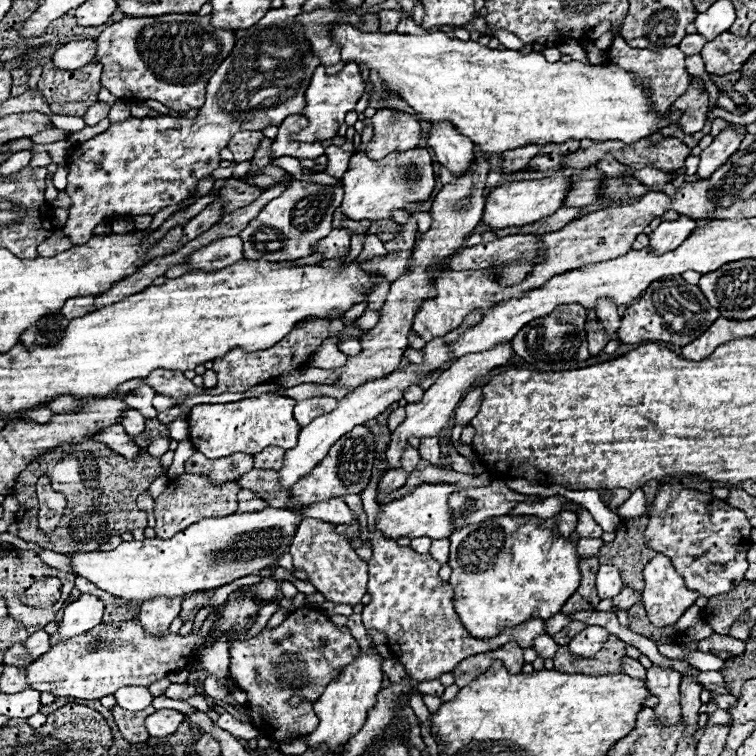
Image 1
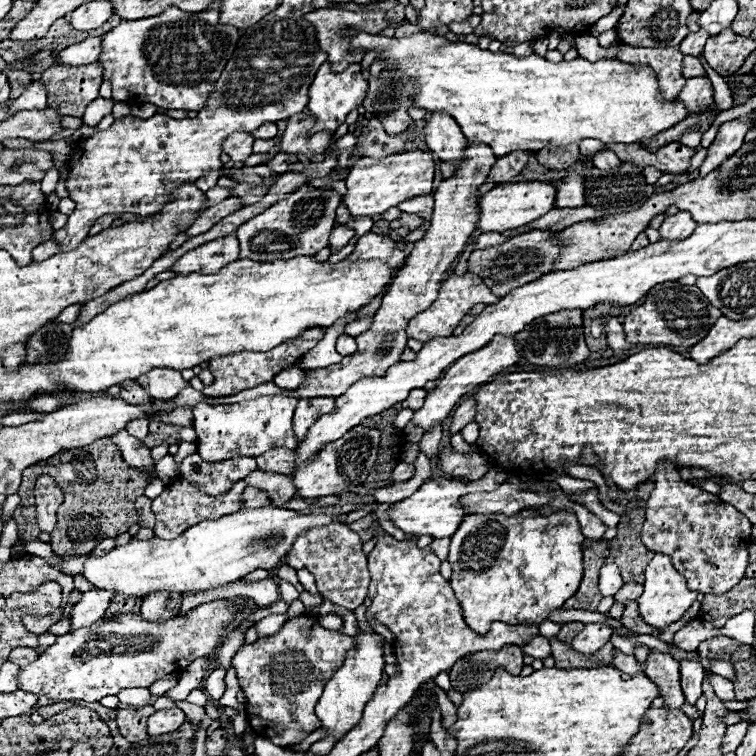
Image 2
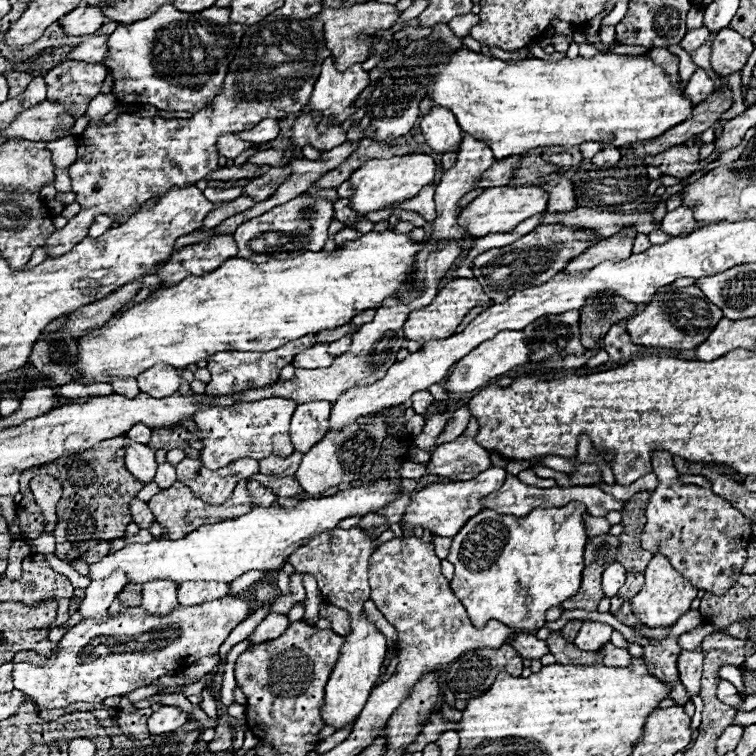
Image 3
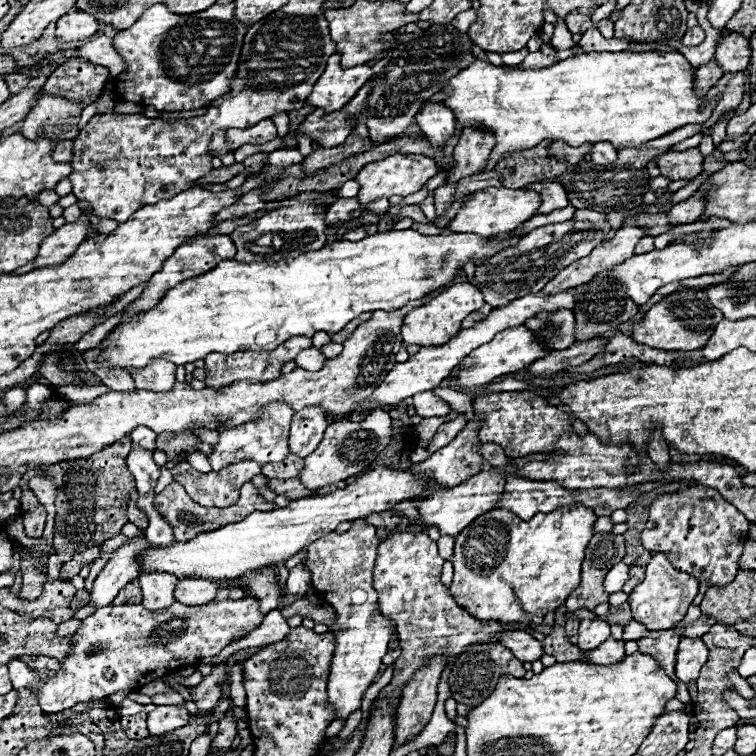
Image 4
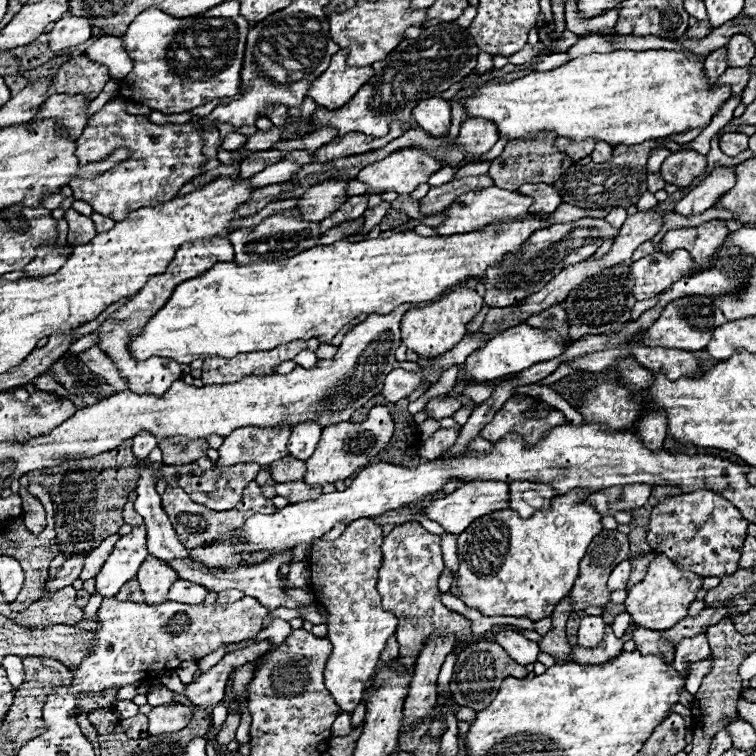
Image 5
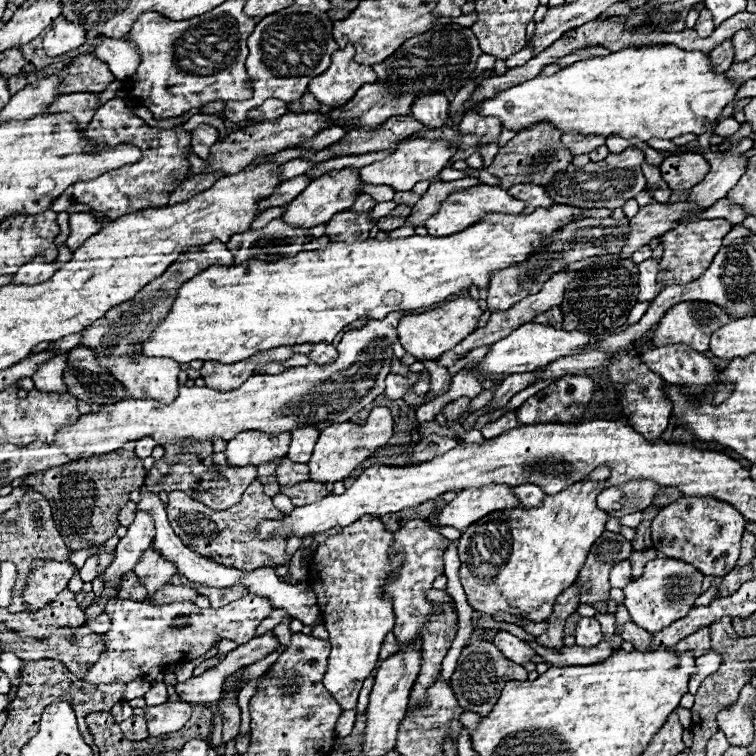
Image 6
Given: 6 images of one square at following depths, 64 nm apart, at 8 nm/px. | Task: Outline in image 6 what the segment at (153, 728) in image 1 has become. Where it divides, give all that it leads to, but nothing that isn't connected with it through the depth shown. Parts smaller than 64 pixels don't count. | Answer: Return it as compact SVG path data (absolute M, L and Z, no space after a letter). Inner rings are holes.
M136 698L130 702L132 708L144 708L146 714L144 718L148 720L148 730L150 736L160 736L160 734L170 734L178 732L180 728L186 726L190 714L192 714L192 704L190 702L164 702L160 706L148 706L144 700Z

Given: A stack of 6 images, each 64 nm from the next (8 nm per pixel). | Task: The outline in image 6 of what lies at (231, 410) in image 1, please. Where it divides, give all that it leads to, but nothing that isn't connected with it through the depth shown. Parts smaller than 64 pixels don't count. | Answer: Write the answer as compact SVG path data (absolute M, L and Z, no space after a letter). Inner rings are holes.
M240 432L228 440L226 456L228 464L264 464L278 456L288 454L290 434L266 434L266 432Z

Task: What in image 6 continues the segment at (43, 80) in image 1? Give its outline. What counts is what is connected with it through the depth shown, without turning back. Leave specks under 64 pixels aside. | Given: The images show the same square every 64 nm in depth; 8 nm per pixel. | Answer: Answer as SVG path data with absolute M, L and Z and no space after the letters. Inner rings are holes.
M80 54L66 68L66 76L62 78L60 92L62 94L102 92L114 80L116 76L110 72L106 62L98 60L94 54Z

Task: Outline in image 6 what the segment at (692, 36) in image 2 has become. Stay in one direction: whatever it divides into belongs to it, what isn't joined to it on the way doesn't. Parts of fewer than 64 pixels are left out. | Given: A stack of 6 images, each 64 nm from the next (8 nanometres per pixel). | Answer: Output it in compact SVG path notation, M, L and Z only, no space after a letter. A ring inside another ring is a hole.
M706 8L700 12L700 18L698 18L698 22L696 22L696 26L694 26L694 30L700 34L700 36L710 36L712 32L714 32L714 20L710 20L710 12L706 12Z

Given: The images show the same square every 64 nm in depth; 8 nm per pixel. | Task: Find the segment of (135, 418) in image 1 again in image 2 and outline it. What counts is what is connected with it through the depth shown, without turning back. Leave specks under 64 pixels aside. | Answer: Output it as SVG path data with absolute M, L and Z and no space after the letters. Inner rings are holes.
M132 420L132 422L128 422L126 430L128 430L134 438L144 440L144 438L148 436L148 420Z

